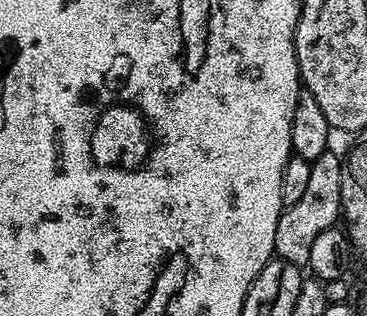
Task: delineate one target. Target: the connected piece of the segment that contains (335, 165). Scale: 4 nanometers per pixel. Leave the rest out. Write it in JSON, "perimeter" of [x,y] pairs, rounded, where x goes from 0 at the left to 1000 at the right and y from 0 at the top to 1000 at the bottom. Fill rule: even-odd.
{"perimeter":[[[886,475],[880,494],[845,513],[847,560],[837,598],[826,604],[826,623],[804,633],[804,646],[768,661],[760,709],[749,722],[747,807],[823,848],[839,845],[858,747],[869,747],[869,734],[891,734],[891,722],[921,712],[935,677],[935,500],[926,484],[918,491],[913,475]]]}

